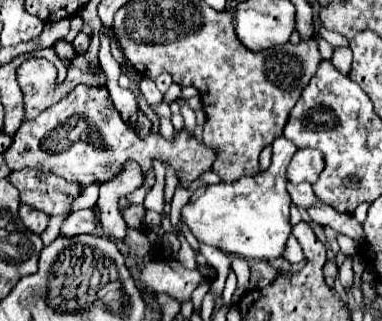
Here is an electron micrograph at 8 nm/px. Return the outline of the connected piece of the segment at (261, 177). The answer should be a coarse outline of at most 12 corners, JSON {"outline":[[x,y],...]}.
{"outline":[[287,166],[207,186],[181,220],[247,260],[283,258],[293,232]]}

